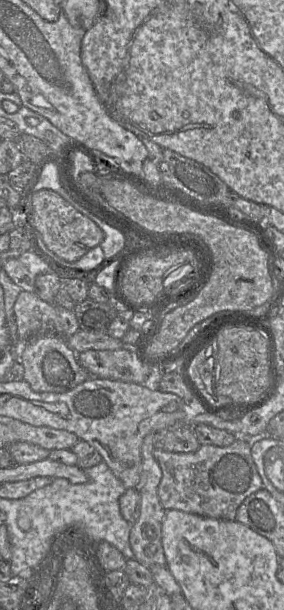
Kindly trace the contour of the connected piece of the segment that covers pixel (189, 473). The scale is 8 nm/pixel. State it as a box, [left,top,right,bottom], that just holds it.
[153,438,263,520]

